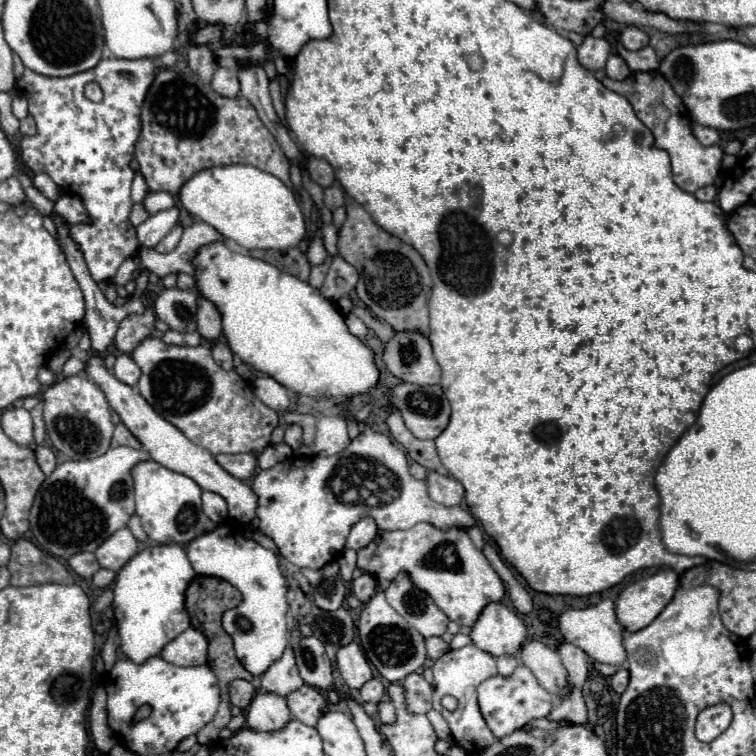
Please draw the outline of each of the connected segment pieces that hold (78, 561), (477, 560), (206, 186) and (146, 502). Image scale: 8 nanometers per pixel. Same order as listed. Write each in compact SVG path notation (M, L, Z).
M78 552L76 556L68 558L68 564L80 578L90 578L100 568L92 552Z
M420 522L408 530L378 530L376 538L358 550L358 568L376 578L378 590L386 590L398 572L406 572L412 584L426 592L434 604L460 626L472 626L480 608L504 596L504 584L480 550L474 548L466 530L440 530Z
M234 164L200 170L180 188L178 198L190 214L246 250L286 250L298 246L306 234L304 216L294 192L276 176L254 166Z
M142 460L132 468L134 494L136 494L136 514L142 520L142 528L152 542L158 544L188 544L196 536L216 528L204 514L200 502L200 486L178 472L164 468L154 460Z

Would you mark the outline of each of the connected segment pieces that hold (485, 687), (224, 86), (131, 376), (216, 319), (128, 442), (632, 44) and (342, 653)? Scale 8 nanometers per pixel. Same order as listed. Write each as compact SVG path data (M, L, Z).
M520 664L510 676L496 674L492 678L484 680L478 686L478 706L480 706L480 712L482 712L488 728L492 730L492 734L496 738L504 738L504 736L512 734L514 730L524 728L530 720L548 716L554 708L554 694L546 692L538 684L536 676L532 676L532 672Z
M220 66L214 72L210 86L214 92L220 92L220 96L228 96L228 98L236 98L240 92L240 82L238 82L236 72L230 68L224 68L224 66Z
M120 354L120 356L116 358L116 364L114 364L114 368L112 368L112 374L114 374L120 382L124 382L124 384L128 384L128 386L136 386L138 378L140 378L140 368L136 366L136 362L132 360L130 354Z
M202 296L198 300L198 334L208 342L216 342L222 336L220 314L214 304L210 304Z
M118 424L114 430L114 438L112 438L112 448L116 446L130 446L130 448L142 448L142 444L128 432L128 428L124 424Z
M626 26L622 32L622 44L626 50L640 50L648 44L648 36L636 26Z
M350 642L336 652L338 672L350 688L360 688L364 682L372 678L372 668L366 662L366 658L362 658L362 654L364 652L356 642Z

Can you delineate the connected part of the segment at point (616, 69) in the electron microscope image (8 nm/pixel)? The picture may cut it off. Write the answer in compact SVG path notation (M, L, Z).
M612 54L606 62L606 76L612 80L624 80L630 76L630 68L618 54Z

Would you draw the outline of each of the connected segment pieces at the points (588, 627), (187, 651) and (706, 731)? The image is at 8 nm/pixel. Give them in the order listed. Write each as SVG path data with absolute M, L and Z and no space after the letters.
M601 600L588 608L566 608L558 618L558 632L564 636L564 640L582 648L596 662L622 664L626 660L626 650L622 644L622 628L616 622L612 600Z
M196 628L184 630L178 638L168 642L164 646L164 650L160 652L160 656L166 662L174 664L174 666L200 666L200 664L206 664L206 660L208 660L206 654L208 654L206 636Z
M714 704L704 708L696 720L696 738L702 742L720 736L732 722L732 708L728 704Z

